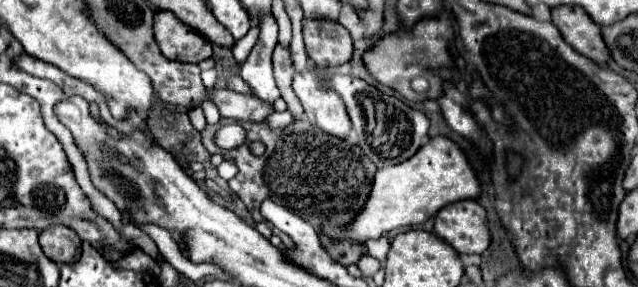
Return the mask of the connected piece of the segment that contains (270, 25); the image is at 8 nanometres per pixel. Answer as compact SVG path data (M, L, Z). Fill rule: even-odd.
M267 17L267 21L261 23L259 41L255 43L249 57L241 65L243 79L259 95L259 99L265 99L271 105L275 103L275 99L279 99L279 89L275 85L271 71L271 55L275 45L277 45L277 23L273 17Z

